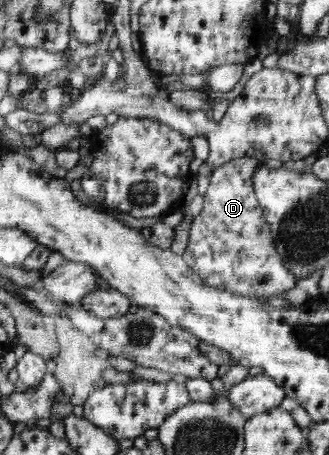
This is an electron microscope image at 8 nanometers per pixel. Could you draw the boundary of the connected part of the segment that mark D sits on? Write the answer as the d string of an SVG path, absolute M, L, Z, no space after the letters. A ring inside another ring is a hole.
M237 159L213 170L211 183L203 195L203 209L190 227L189 244L183 253L185 262L207 285L237 295L265 299L287 293L297 279L282 264L263 217L254 188L254 173L259 161Z

